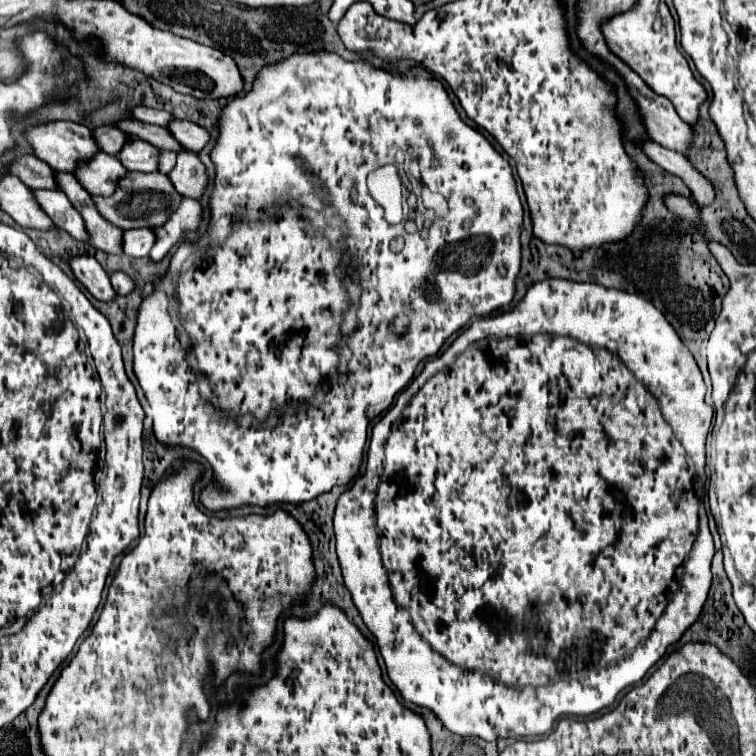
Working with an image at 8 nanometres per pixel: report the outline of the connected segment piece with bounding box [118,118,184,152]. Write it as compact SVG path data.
M120 120L118 128L126 128L126 132L132 132L132 136L142 138L154 146L158 146L160 150L174 150L174 152L182 152L182 144L172 136L172 132L168 128L162 126L152 126L152 124L144 124L138 120Z

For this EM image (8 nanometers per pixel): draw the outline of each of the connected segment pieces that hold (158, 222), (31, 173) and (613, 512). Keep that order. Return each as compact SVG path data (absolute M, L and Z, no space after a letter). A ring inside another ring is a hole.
M128 172L120 182L118 182L118 192L112 198L94 198L96 208L110 220L112 224L118 224L124 230L130 228L144 228L144 226L162 226L180 206L184 200L182 194L176 192L174 184L170 178L162 172L152 172L152 174L142 174L142 172Z
M22 156L22 158L18 158L12 164L10 172L18 174L34 190L38 190L38 188L60 190L58 182L56 182L56 170L52 170L46 162L38 160L36 156Z
M558 278L536 282L526 290L524 298L512 310L502 312L492 318L480 318L472 322L440 356L432 359L427 361L424 367L433 367L433 374L431 369L423 369L399 393L396 403L390 410L374 424L368 454L366 454L366 470L338 498L336 512L334 512L334 532L336 532L336 552L342 566L344 584L350 590L352 600L364 624L374 634L378 650L384 658L388 676L392 684L400 690L404 700L432 710L438 716L438 720L450 732L458 736L476 736L488 742L496 738L515 738L515 741L536 742L536 740L547 738L554 732L561 718L584 720L584 717L593 715L602 708L608 708L626 686L632 686L640 678L644 678L644 674L652 668L650 664L656 664L666 654L666 650L672 644L676 644L680 636L698 620L700 610L710 590L710 580L712 580L710 562L714 556L714 542L708 528L707 511L703 503L700 506L698 502L698 500L703 500L706 494L706 438L714 410L704 400L706 384L702 380L702 372L694 356L682 344L682 340L674 332L672 324L664 318L664 314L658 308L654 308L652 302L636 294L628 294L616 288L604 288L592 282L572 282L572 280L558 280ZM558 420L568 422L570 442L566 446L558 444L558 426L554 424ZM688 552L690 552L690 558L686 562L684 580L680 584L680 590L674 594L672 602L668 604L670 582L674 580L676 568L686 560Z

